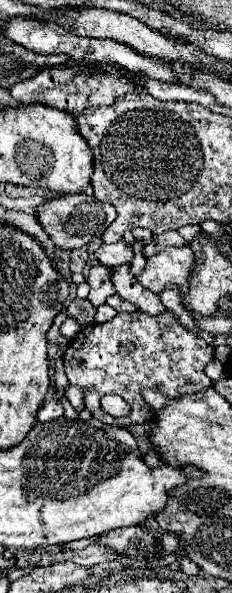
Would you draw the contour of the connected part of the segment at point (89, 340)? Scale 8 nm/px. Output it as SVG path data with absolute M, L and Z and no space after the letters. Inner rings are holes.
M141 311L117 313L107 323L87 325L75 335L71 345L65 349L63 361L69 383L87 391L85 407L91 411L91 415L103 423L117 427L149 421L151 413L147 413L145 401L141 399L143 387L159 389L173 399L179 397L179 389L183 389L183 395L201 393L213 383L203 373L205 365L213 361L213 347L205 343L197 335L197 331L185 329L171 311L165 311L155 317ZM107 393L123 397L131 407L131 415L105 415L99 407L99 399Z

